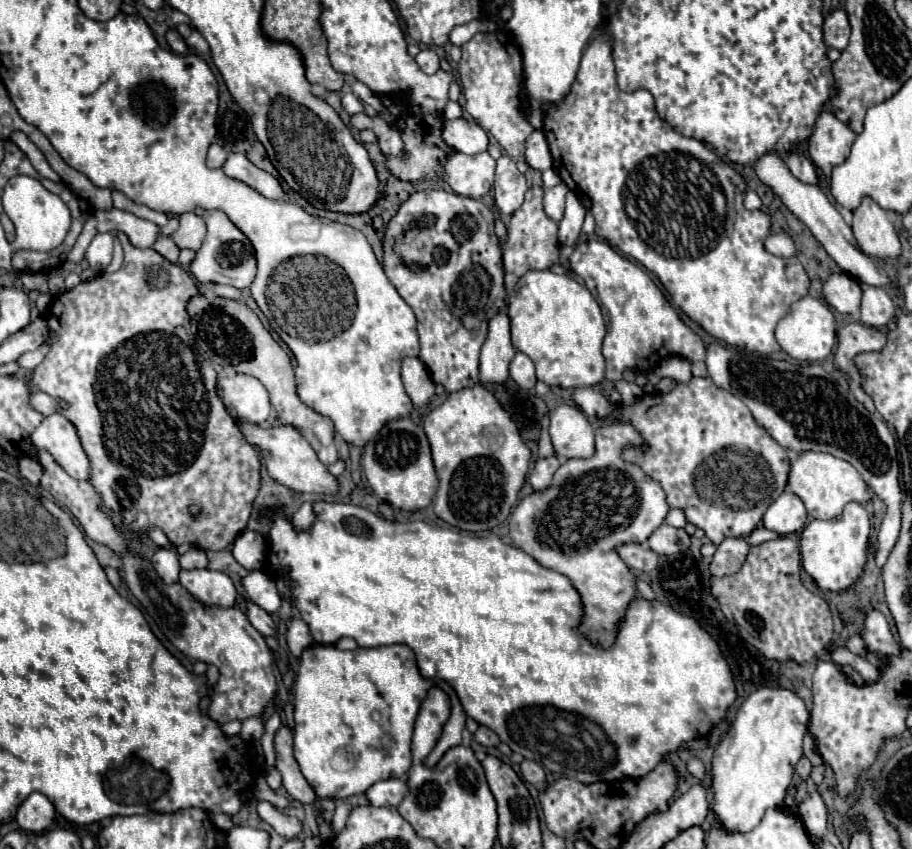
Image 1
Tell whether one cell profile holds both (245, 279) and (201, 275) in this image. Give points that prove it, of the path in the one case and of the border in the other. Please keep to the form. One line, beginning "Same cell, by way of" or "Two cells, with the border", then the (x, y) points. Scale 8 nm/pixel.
Same cell, by way of (209, 270)

